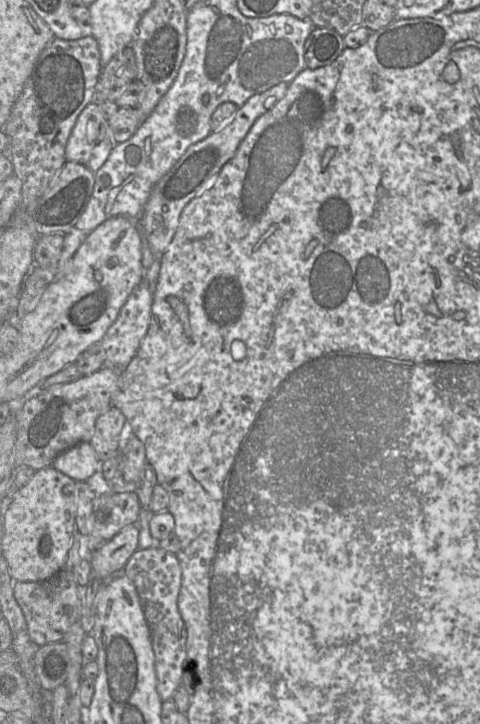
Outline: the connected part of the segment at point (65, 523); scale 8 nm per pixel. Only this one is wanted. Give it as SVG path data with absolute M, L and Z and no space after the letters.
M49 466L36 470L32 478L21 486L7 502L3 513L2 552L9 573L16 581L44 581L63 569L72 545L78 502L74 493L76 481Z

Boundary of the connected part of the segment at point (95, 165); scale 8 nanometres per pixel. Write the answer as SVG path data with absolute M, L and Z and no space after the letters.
M98 103L87 105L80 113L65 148L67 162L79 163L97 171L116 145L106 114Z

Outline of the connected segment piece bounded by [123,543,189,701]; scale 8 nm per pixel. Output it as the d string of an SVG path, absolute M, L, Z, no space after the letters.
M156 543L148 549L137 549L127 560L124 574L133 582L147 621L155 656L157 692L162 701L171 700L181 685L186 667L187 631L178 610L182 570L174 553L167 552Z

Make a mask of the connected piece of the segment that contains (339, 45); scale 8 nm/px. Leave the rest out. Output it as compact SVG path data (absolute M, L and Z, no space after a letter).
M316 27L305 42L305 62L310 69L331 64L346 48L344 37L331 28Z

